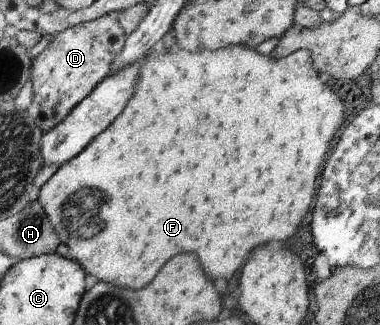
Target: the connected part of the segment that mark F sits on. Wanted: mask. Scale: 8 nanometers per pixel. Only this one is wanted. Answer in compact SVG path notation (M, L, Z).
M178 43L171 49L160 46L149 56L136 90L127 111L115 121L115 125L95 138L83 153L60 166L60 170L41 189L39 201L44 204L63 242L70 248L69 256L79 260L88 273L115 287L145 289L175 255L187 251L201 255L201 267L205 267L205 275L209 275L209 279L229 281L245 261L245 255L249 255L257 245L285 241L297 233L301 221L309 213L307 209L311 207L315 195L315 181L321 173L327 151L331 149L341 125L347 121L341 99L329 89L329 85L319 81L310 51L297 50L283 59L274 60L271 55L260 55L255 48L244 45L194 52L183 49Z

